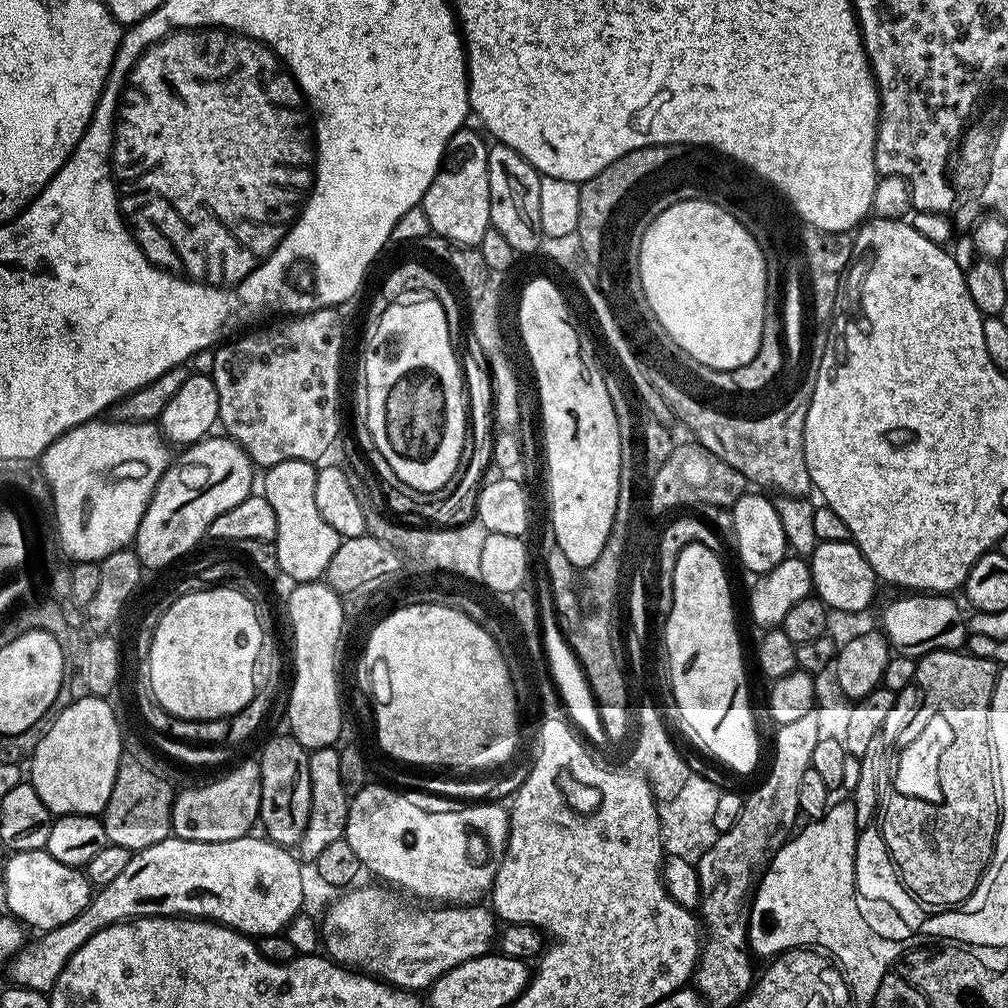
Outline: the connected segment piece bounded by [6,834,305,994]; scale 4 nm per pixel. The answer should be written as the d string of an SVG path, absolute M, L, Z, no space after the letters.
M169 834L165 840L158 842L154 846L146 846L141 852L133 852L129 864L124 867L120 874L111 880L107 886L96 888L92 893L92 900L86 906L86 910L82 910L82 914L78 914L78 918L70 918L70 922L62 922L62 926L54 926L54 930L49 932L40 932L37 940L25 943L24 947L8 961L6 971L13 985L18 988L29 988L30 990L38 990L39 992L48 994L58 982L58 974L62 974L62 970L66 966L66 962L70 962L70 958L74 958L74 954L82 946L86 946L86 942L90 942L90 938L94 938L94 934L98 934L98 930L106 930L106 926L114 926L122 923L123 920L134 920L141 916L178 916L181 918L199 918L202 920L211 920L213 924L224 924L228 928L233 928L236 932L243 932L249 938L259 938L262 936L274 936L283 933L288 924L302 911L304 904L304 872L301 861L295 855L292 856L287 847L283 844L275 844L274 841L265 838L260 834L249 834L247 836L239 836L233 840L226 842L198 842L197 840L183 840L175 834Z

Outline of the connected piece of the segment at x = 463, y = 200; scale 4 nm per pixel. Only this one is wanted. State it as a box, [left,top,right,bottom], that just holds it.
[422,126,490,246]

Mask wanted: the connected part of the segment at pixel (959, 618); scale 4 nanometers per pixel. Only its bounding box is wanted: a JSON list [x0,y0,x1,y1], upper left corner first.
[882,594,970,658]

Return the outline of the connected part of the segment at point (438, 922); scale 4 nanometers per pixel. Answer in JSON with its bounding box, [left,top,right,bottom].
[319,884,498,990]

